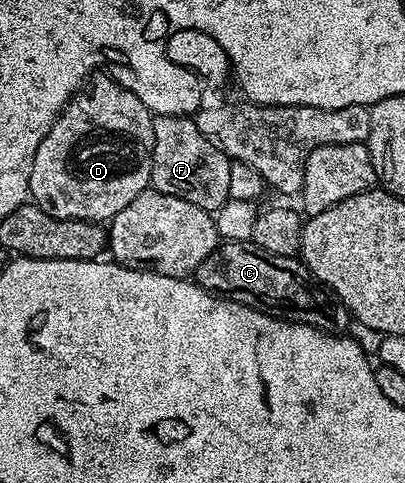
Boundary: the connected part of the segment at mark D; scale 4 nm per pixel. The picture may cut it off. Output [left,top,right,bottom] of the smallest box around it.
[30,76,155,223]

